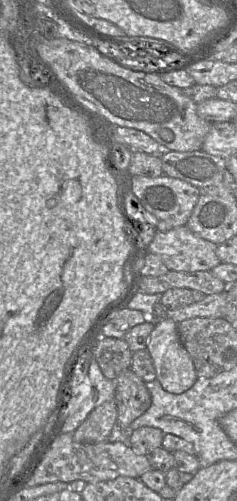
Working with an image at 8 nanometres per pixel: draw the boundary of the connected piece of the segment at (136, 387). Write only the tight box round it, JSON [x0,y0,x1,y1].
[115,368,151,431]

